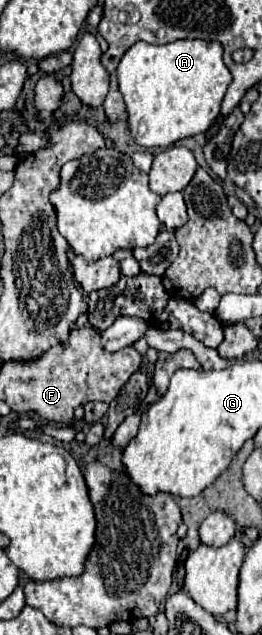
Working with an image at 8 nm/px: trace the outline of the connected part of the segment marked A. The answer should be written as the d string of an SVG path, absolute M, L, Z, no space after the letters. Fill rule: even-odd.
M176 40L164 46L136 42L118 64L118 86L126 102L128 126L134 140L146 148L168 148L188 136L204 134L220 114L222 98L232 82L232 74L222 62L222 44L208 40Z

